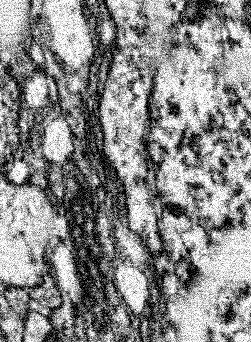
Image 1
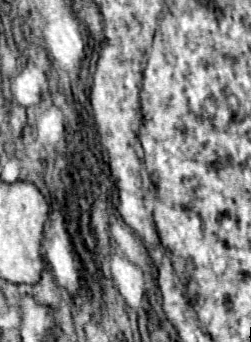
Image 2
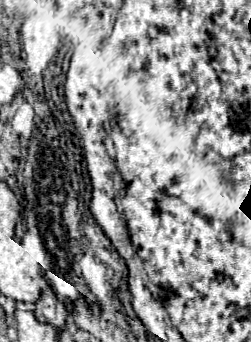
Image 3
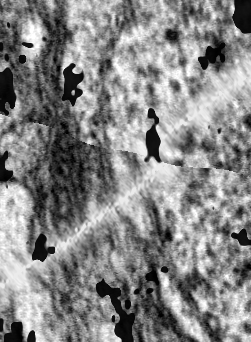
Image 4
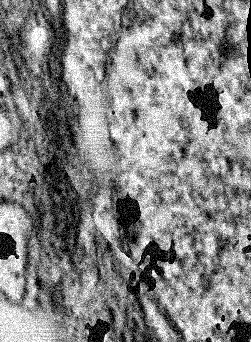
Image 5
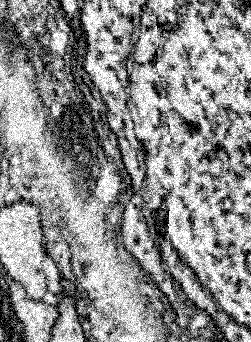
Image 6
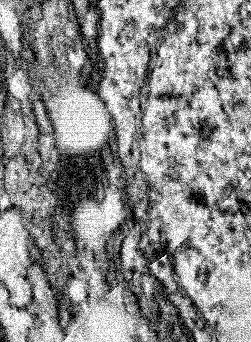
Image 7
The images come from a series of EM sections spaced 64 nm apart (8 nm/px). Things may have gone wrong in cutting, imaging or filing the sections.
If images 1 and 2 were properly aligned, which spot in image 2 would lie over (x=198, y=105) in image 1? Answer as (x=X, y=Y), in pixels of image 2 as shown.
(x=189, y=97)

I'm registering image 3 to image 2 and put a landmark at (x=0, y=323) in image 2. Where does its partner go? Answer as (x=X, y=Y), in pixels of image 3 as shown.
(x=0, y=340)

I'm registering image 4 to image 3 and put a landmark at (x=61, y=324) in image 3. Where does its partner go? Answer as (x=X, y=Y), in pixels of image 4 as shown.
(x=59, y=291)

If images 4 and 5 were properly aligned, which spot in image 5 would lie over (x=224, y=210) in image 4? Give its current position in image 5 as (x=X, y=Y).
(x=191, y=216)

